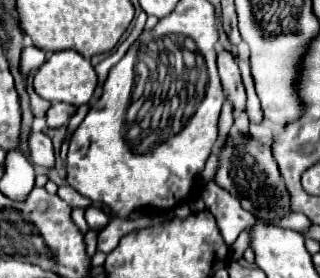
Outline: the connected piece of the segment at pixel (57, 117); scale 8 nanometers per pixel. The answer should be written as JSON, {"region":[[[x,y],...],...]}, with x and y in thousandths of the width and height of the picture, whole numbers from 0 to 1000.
{"region":[[[169,371],[150,406],[144,406],[144,450],[150,457],[194,457],[213,450],[219,421],[238,406],[231,378],[200,378],[200,371]]]}

